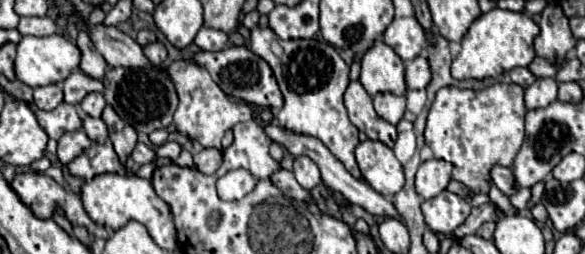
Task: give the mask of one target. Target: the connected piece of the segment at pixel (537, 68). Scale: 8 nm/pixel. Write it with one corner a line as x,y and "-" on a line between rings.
535,57
533,63
529,65
529,71
533,75
537,75
537,77
555,77
557,69
559,69
559,65
555,65
555,63
551,63
551,61
543,59
543,57

